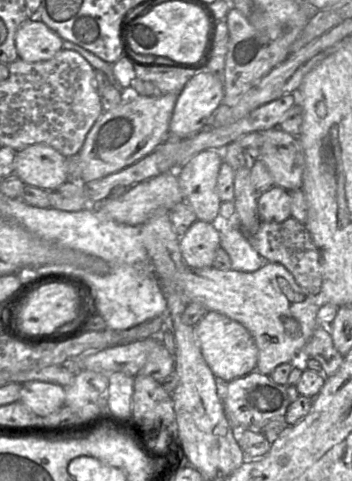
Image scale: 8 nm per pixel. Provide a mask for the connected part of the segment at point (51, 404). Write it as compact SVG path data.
M28 381L22 384L20 400L35 416L46 417L65 403L65 388L59 384Z

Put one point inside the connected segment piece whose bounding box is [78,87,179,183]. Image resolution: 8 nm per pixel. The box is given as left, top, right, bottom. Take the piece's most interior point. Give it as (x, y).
(121, 136)

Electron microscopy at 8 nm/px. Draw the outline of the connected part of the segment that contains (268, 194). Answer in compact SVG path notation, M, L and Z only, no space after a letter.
M273 186L258 197L258 212L262 221L281 223L291 217L290 192Z

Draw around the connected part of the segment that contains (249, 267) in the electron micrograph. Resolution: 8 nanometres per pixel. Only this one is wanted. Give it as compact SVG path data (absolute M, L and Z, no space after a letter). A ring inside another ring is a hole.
M218 215L216 227L221 248L231 259L232 270L255 272L265 265L264 258L251 246L235 219L227 221Z

